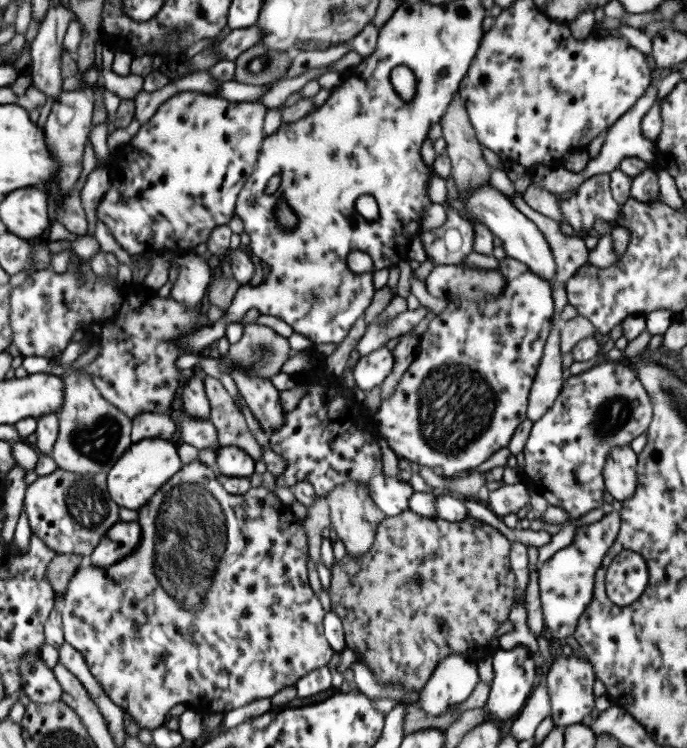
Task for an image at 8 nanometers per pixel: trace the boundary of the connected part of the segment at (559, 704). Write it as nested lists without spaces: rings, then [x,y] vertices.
[[[573,652],[572,656],[561,655],[551,663],[546,680],[549,700],[551,701],[550,718],[559,728],[578,724],[594,710],[595,695],[593,684],[597,681],[592,663],[582,653]]]

